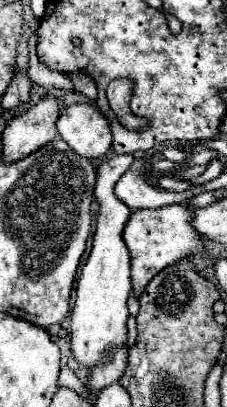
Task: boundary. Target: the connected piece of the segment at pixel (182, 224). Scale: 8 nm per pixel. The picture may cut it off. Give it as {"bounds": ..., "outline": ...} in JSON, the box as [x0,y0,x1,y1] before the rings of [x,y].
{"bounds":[124,205,202,297],"outline":[[[172,205],[160,209],[140,209],[132,211],[124,227],[124,243],[130,251],[130,269],[132,269],[132,291],[136,297],[144,291],[148,281],[166,265],[192,257],[202,251],[202,237],[192,229],[192,211],[188,205]]]}

